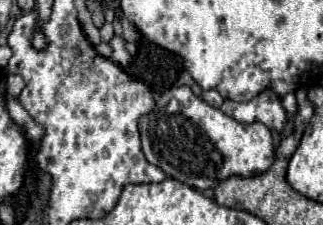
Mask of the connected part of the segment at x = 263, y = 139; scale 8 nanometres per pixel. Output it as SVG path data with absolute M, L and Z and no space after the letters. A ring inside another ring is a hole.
M188 85L172 87L156 101L156 109L138 123L146 159L194 189L210 189L232 175L250 177L270 169L274 161L272 133L264 123L238 123L196 97ZM166 101L166 105L164 105Z

